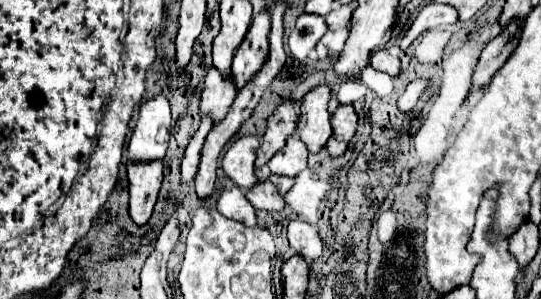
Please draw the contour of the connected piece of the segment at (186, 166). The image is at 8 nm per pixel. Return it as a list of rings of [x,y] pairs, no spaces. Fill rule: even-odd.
[[[201,118],[199,130],[195,132],[195,136],[191,138],[191,142],[189,142],[187,150],[185,150],[185,156],[183,156],[183,162],[181,162],[181,188],[187,188],[197,176],[197,166],[199,166],[199,160],[201,160],[199,154],[201,154],[205,136],[213,126],[211,120],[213,118]]]

